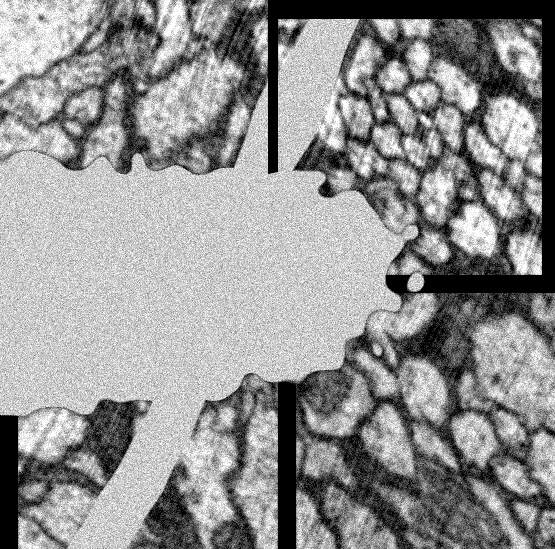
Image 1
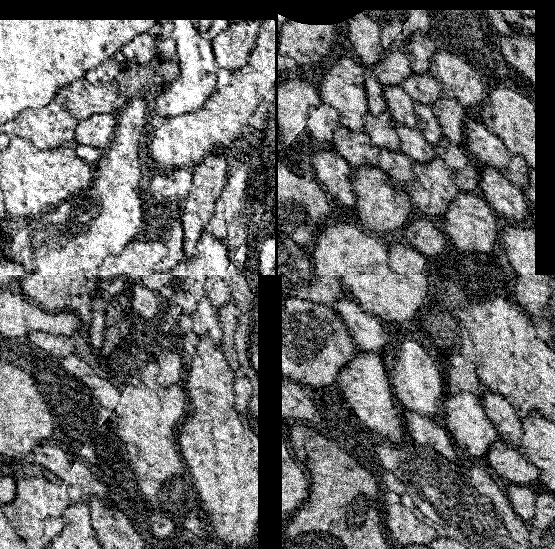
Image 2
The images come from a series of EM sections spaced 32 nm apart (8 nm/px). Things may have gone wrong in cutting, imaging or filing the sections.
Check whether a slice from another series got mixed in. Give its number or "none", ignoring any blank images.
none

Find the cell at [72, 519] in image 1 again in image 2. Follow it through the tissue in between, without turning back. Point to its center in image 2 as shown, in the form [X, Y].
[40, 506]

